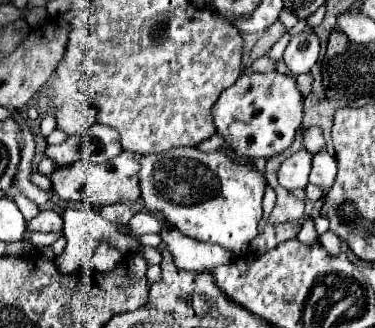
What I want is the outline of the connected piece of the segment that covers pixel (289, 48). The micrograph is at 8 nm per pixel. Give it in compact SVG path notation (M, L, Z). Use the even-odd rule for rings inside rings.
M308 29L290 39L290 43L284 49L284 61L294 75L300 75L312 69L312 65L318 61L318 53L320 39L312 29Z

